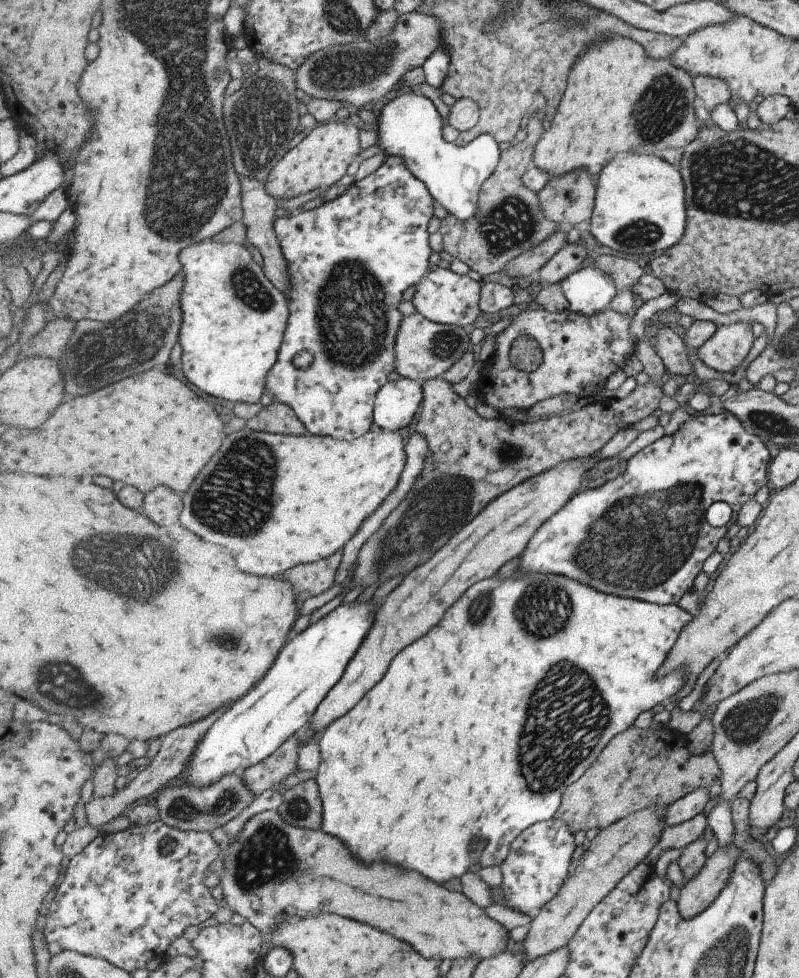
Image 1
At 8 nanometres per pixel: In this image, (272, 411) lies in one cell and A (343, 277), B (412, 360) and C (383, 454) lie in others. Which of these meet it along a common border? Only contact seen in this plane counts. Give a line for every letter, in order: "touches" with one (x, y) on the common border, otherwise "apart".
A: touches (294, 411)
B: apart
C: touches (275, 432)

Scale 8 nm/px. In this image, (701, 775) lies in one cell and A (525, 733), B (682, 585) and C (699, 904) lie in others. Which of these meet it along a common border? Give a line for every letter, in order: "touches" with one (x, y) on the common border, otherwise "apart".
A: touches (586, 769)
B: apart
C: apart

